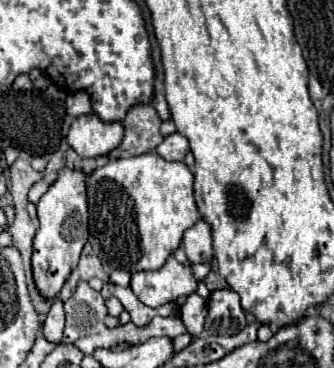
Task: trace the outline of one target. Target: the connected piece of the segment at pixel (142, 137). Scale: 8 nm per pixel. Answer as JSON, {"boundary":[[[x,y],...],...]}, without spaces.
{"boundary":[[[134,104],[130,106],[124,124],[124,140],[118,148],[114,148],[108,158],[128,158],[144,152],[156,150],[156,146],[164,140],[160,134],[162,120],[150,104]]]}

